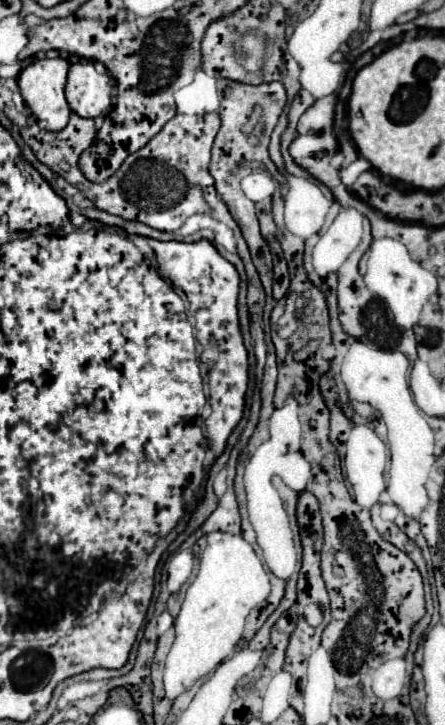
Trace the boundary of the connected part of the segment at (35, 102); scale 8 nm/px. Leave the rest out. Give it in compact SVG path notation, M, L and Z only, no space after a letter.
M46 57L46 59L38 59L30 65L26 65L22 69L22 73L18 75L18 87L20 87L20 93L24 97L26 107L48 131L60 131L68 125L70 107L68 107L68 101L64 97L68 69L70 69L70 63L66 59L62 59L62 57L48 59Z

